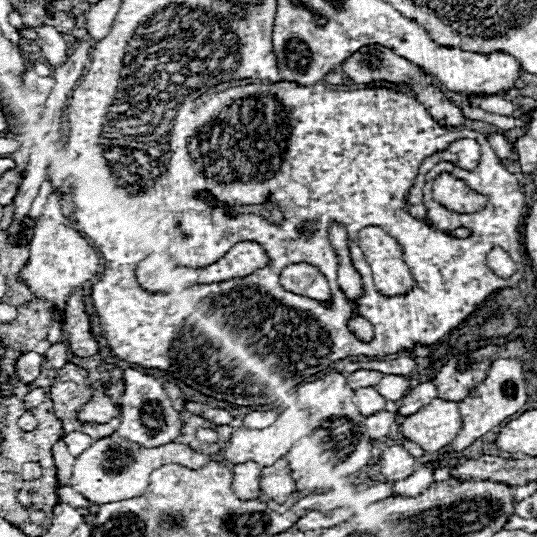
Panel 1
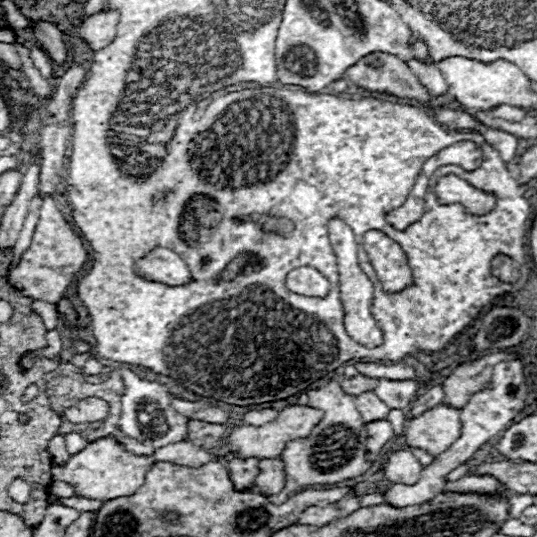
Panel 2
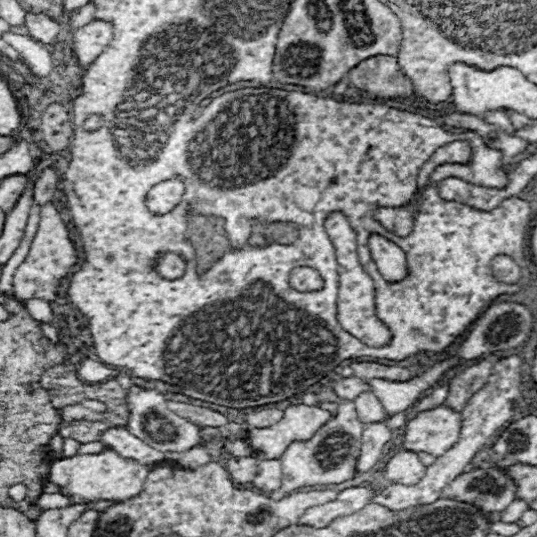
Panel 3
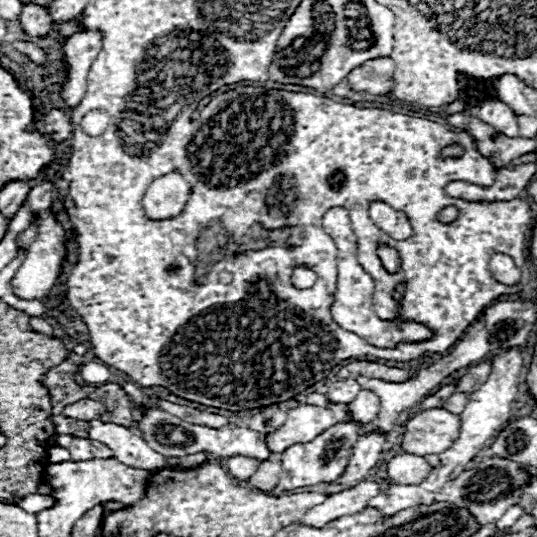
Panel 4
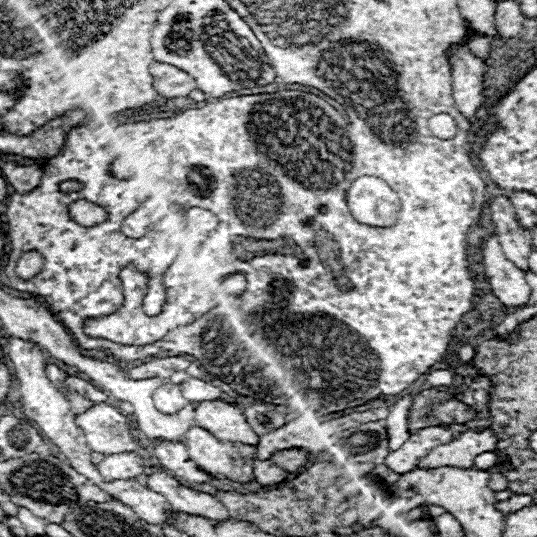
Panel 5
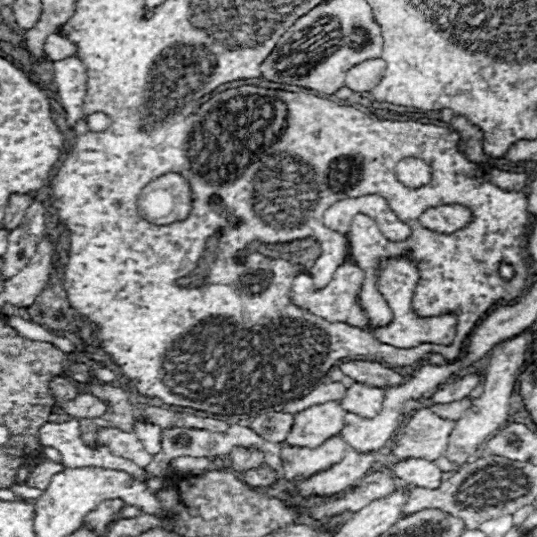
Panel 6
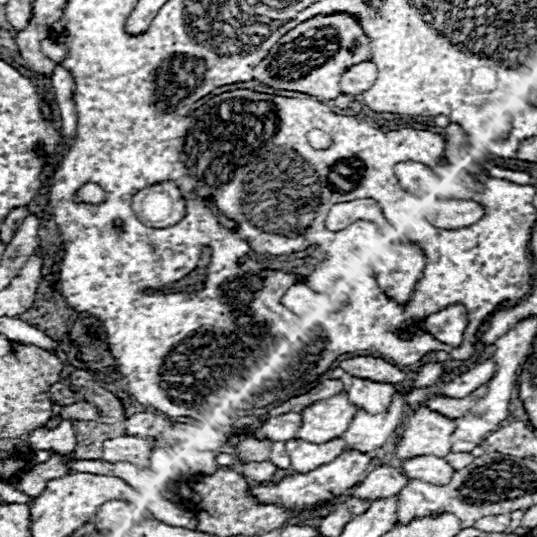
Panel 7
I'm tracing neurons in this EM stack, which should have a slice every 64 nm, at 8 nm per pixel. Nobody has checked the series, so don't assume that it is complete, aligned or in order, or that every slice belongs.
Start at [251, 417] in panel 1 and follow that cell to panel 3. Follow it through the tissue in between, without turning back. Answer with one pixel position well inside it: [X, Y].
[268, 417]

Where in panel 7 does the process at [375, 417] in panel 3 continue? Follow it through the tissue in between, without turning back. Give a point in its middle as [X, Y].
[374, 398]

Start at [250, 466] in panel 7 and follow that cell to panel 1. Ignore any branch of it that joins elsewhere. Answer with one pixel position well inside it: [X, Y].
[278, 483]

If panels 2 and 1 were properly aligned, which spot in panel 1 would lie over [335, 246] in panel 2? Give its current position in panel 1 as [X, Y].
[331, 242]

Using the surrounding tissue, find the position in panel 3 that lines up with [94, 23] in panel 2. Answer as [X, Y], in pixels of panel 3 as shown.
[94, 23]

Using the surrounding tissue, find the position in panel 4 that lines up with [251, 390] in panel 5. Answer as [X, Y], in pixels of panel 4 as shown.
[282, 394]

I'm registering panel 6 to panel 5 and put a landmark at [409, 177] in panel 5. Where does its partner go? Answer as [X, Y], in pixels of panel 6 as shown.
[130, 173]

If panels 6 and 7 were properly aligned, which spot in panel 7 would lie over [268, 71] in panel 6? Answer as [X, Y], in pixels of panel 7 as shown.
[264, 75]

